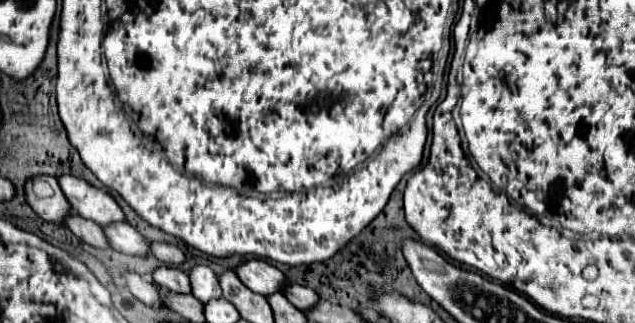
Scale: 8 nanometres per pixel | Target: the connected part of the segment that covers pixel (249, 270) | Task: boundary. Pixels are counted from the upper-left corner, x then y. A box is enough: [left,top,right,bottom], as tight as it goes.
[234,259,286,295]

